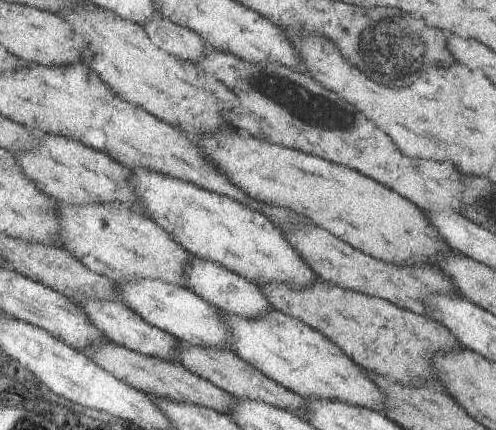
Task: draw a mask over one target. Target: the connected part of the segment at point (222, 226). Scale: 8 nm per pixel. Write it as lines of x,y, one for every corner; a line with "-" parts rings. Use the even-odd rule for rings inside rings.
144,167
132,170
132,182
142,206
149,212
148,216
165,228
191,255
221,264
260,285
279,282
289,284
291,288
309,288
320,279
293,248
284,231
239,199

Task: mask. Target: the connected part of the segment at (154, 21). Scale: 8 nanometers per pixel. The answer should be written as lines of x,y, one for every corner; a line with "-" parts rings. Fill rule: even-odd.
163,16
152,17
144,26
146,34
162,50
180,57
181,59
198,62
210,49
207,42
189,28
181,27

